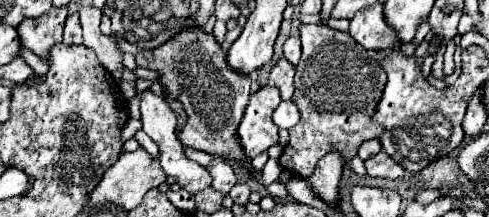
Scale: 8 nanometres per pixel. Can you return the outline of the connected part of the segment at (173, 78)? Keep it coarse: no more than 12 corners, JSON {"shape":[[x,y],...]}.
{"shape":[[202,29],[156,47],[186,147],[250,167],[236,133],[250,77]]}

